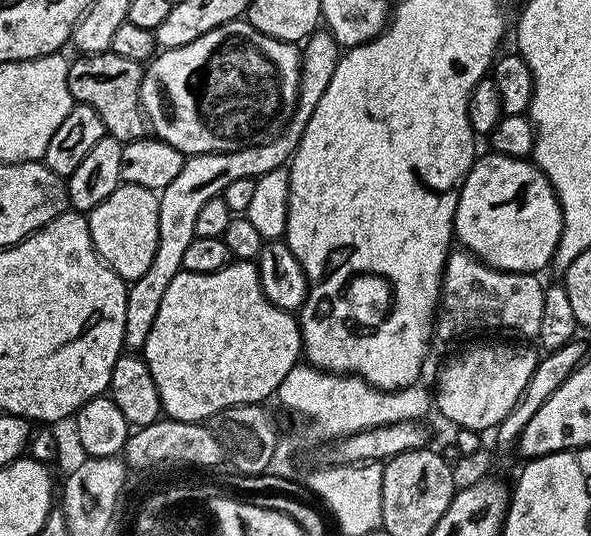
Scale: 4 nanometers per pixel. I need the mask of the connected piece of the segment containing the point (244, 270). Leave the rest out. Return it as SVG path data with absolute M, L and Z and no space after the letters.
M238 260L236 265L233 268L220 269L214 273L179 272L175 275L175 279L171 279L171 283L167 287L167 292L163 294L163 303L159 303L159 315L155 315L155 327L151 327L151 335L147 335L147 343L143 350L143 356L147 363L147 367L151 371L151 379L155 379L155 387L159 387L159 399L161 400L161 407L166 418L174 421L196 421L198 423L205 423L216 417L218 413L223 412L224 409L230 409L236 405L256 405L258 403L268 402L268 397L272 398L274 394L276 394L279 383L283 383L283 379L287 375L287 371L291 371L295 366L297 366L297 364L299 364L299 358L303 353L303 346L301 343L301 327L298 318L294 316L292 312L273 306L271 302L268 301L267 296L263 293L263 287L260 286L260 275L257 273L257 265L254 264L252 260Z

